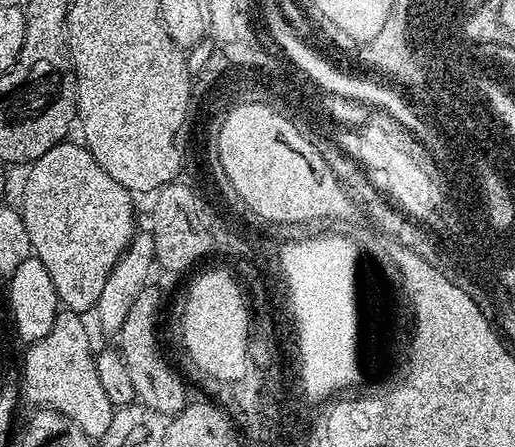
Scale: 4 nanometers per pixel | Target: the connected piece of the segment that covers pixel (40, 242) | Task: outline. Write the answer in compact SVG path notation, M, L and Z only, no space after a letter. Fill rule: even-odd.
M66 139L61 144L51 147L47 155L28 166L29 174L25 177L25 194L19 212L29 232L33 244L33 253L47 267L47 275L51 275L51 283L55 283L57 300L66 310L82 315L88 314L96 306L99 291L103 291L103 283L107 283L107 275L111 275L111 267L121 258L121 252L133 239L134 194L130 193L90 155L84 144L72 145Z

